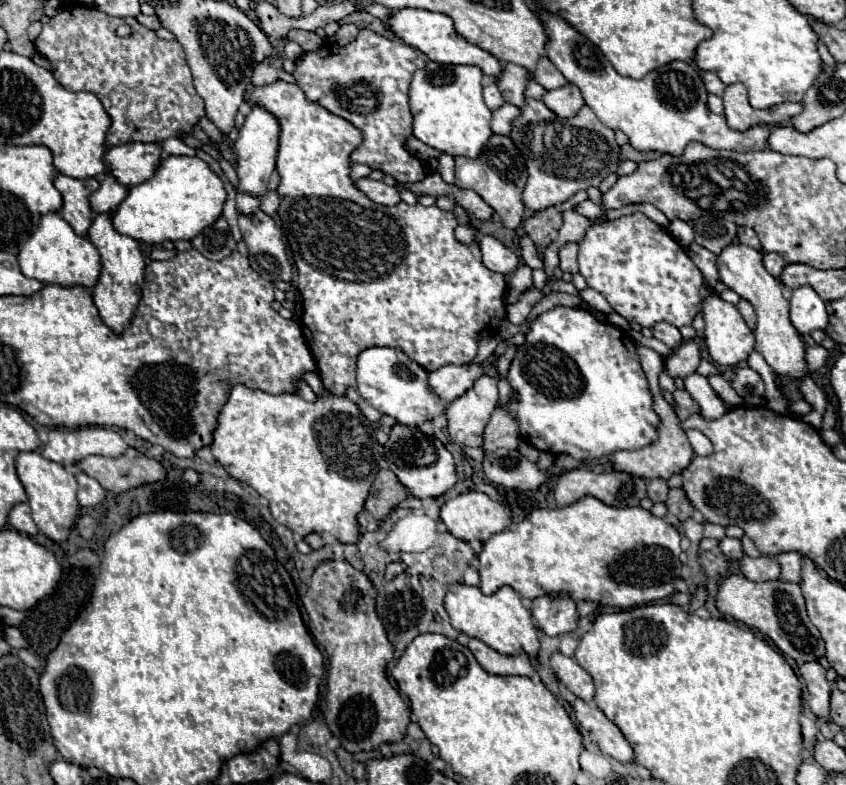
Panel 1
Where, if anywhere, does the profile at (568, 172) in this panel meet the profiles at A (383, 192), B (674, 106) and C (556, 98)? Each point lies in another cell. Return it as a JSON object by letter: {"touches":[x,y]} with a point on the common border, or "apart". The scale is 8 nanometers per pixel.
{"A":"apart","B":{"touches":[599,118]},"C":{"touches":[555,112]}}

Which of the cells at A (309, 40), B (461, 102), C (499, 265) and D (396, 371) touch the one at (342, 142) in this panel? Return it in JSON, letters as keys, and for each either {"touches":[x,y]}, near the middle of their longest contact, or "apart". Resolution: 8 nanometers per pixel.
{"A":"apart","B":"apart","C":{"touches":[485,266]},"D":{"touches":[389,347]}}

